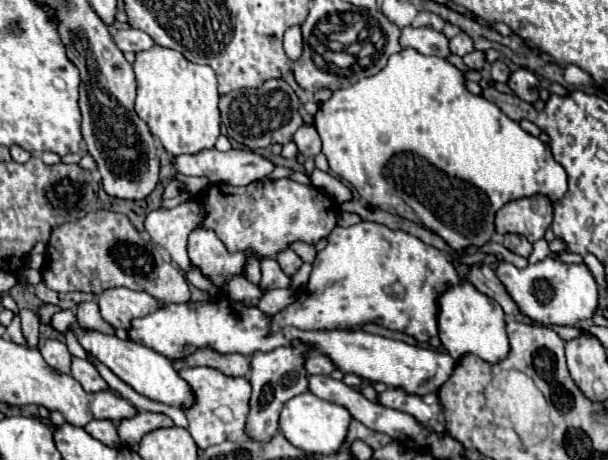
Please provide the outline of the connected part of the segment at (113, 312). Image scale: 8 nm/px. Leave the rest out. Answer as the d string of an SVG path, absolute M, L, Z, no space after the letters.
M113 287L105 289L105 293L95 295L95 301L99 305L101 317L121 329L129 329L129 321L135 317L143 317L157 309L159 301L151 297L145 291L131 291L125 287Z

